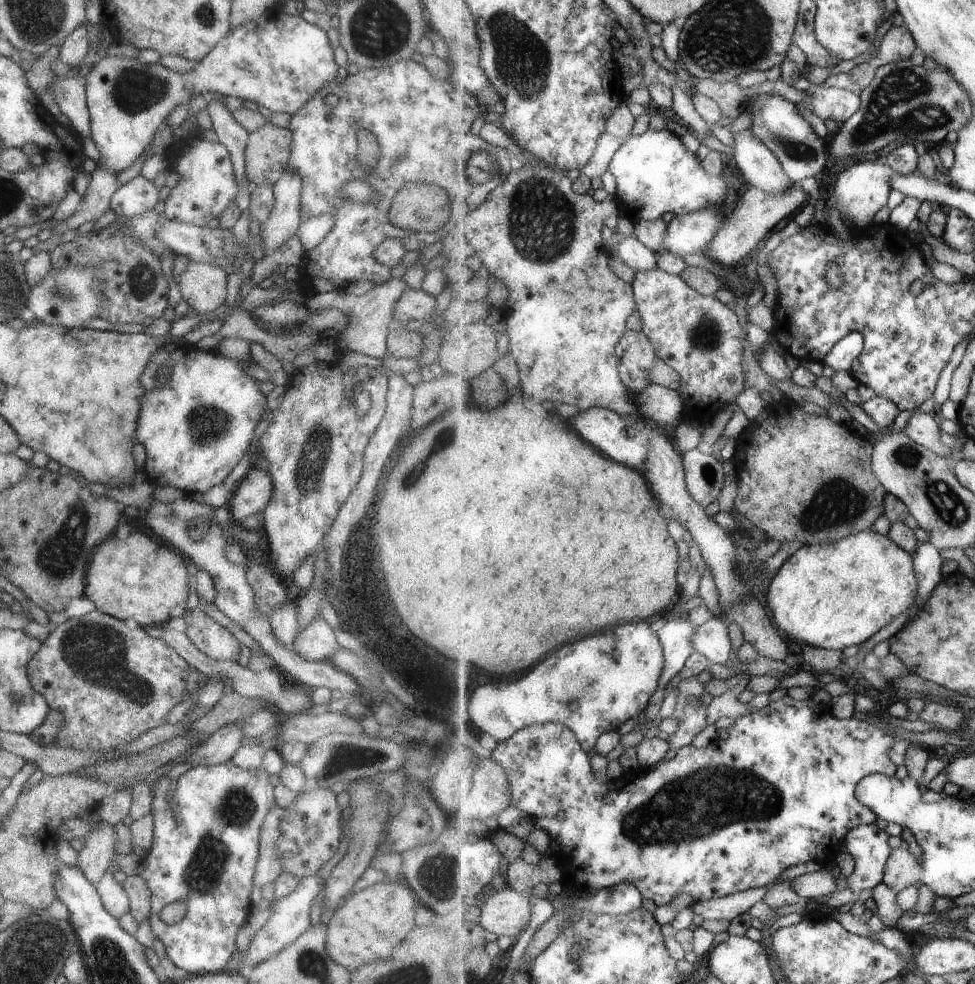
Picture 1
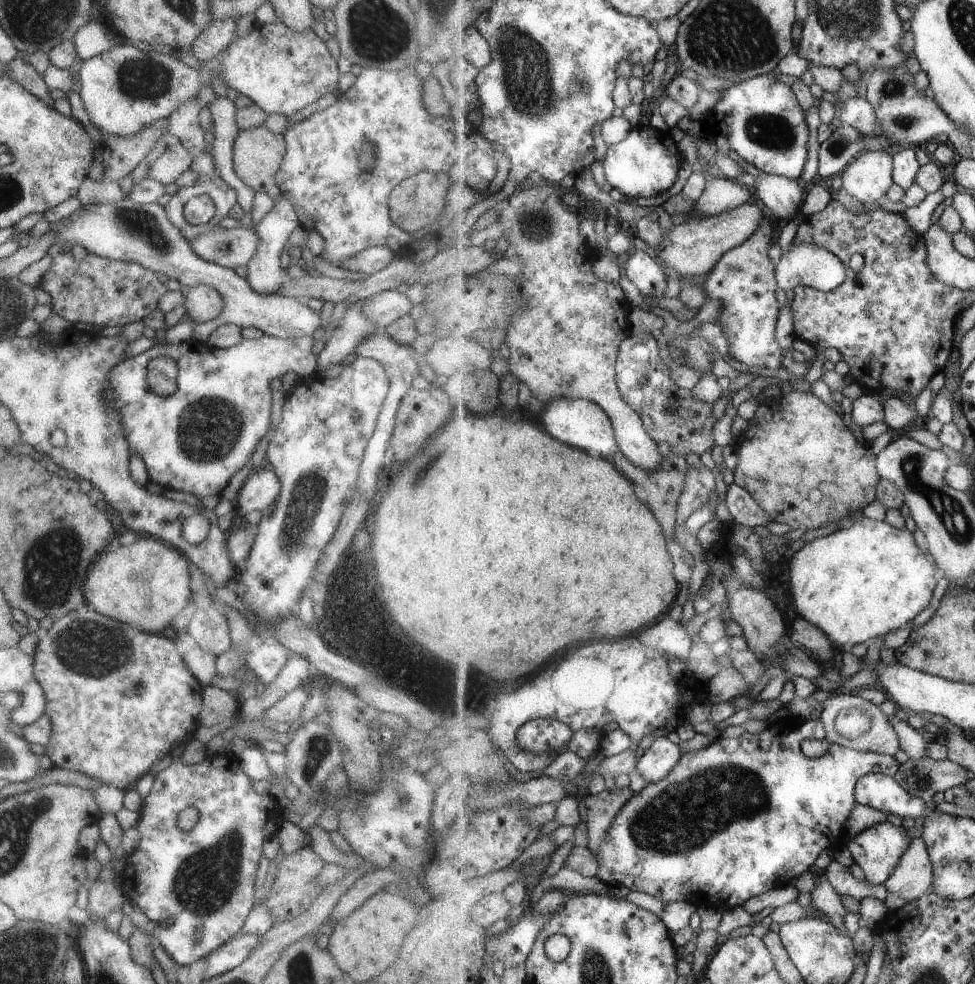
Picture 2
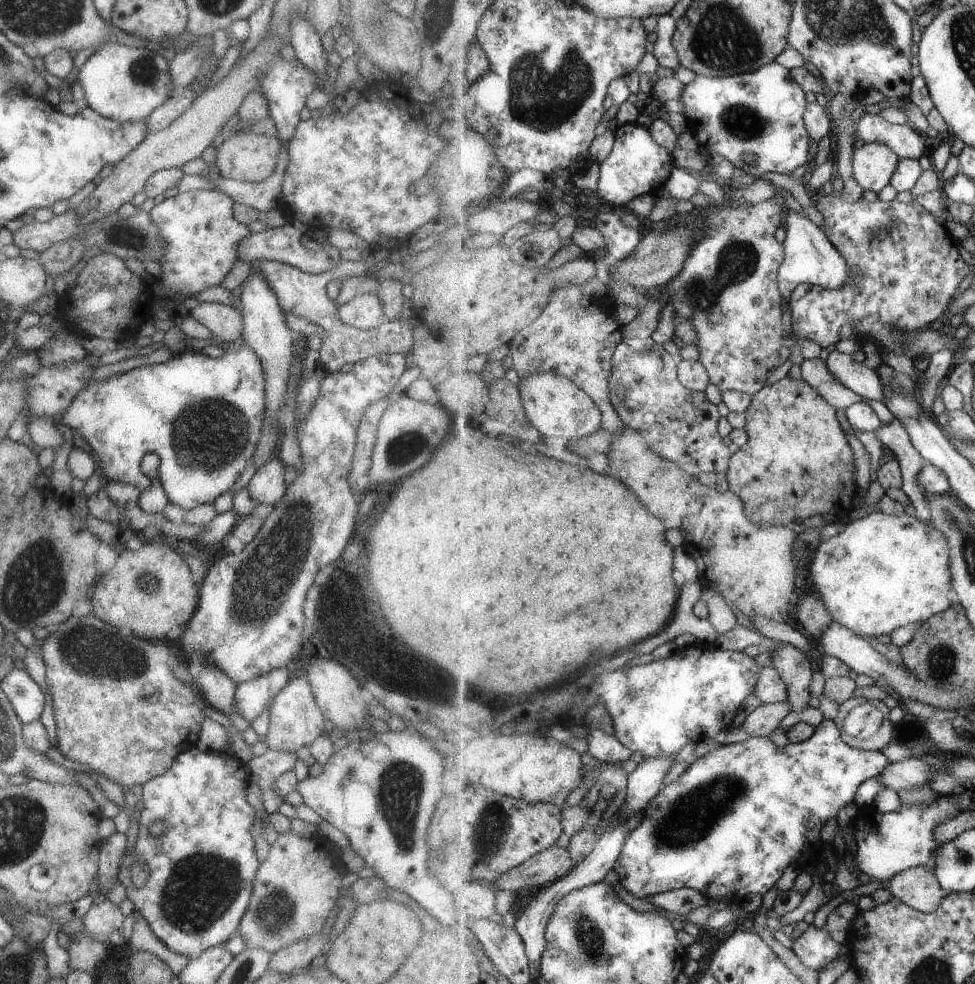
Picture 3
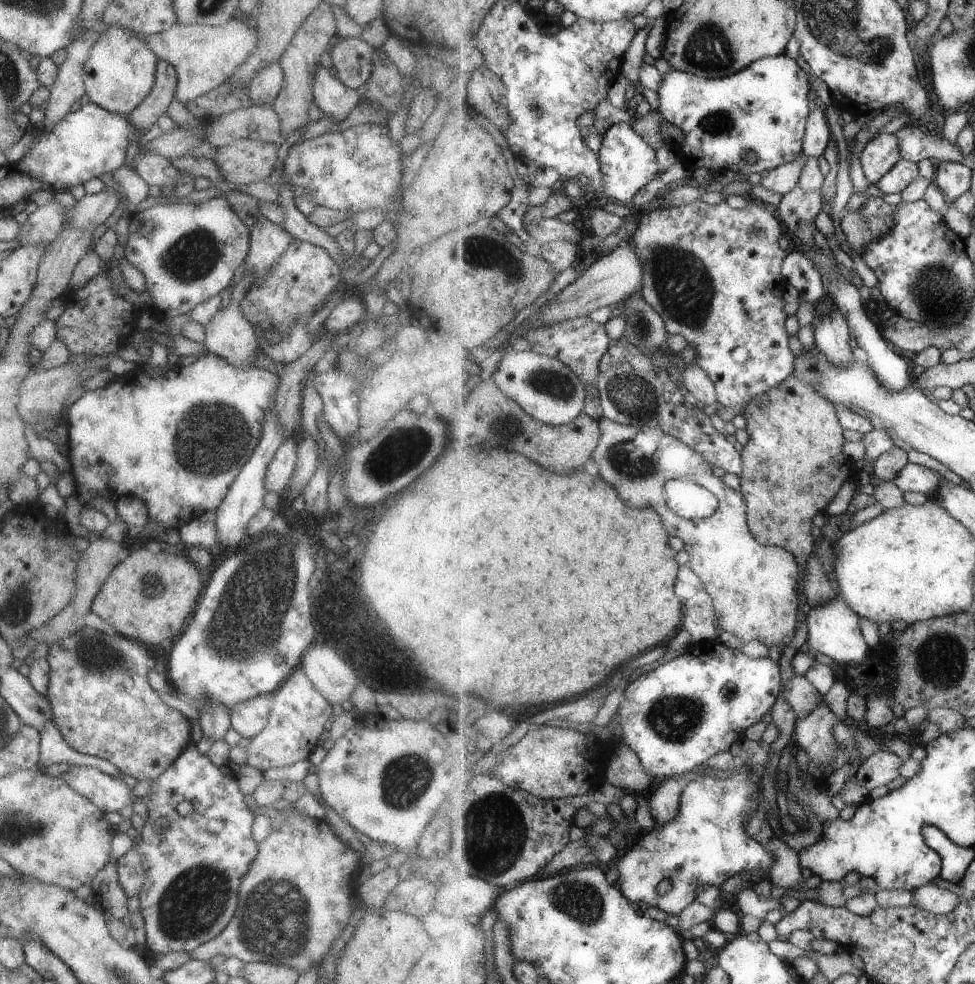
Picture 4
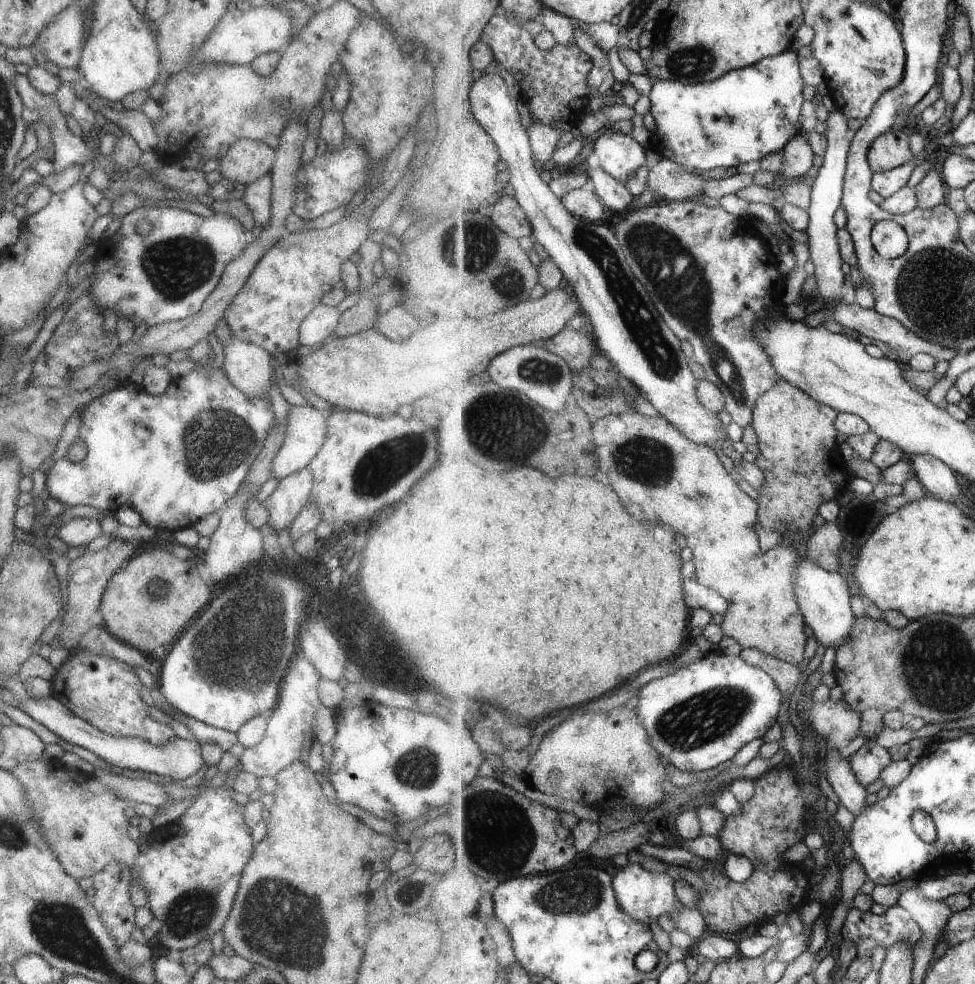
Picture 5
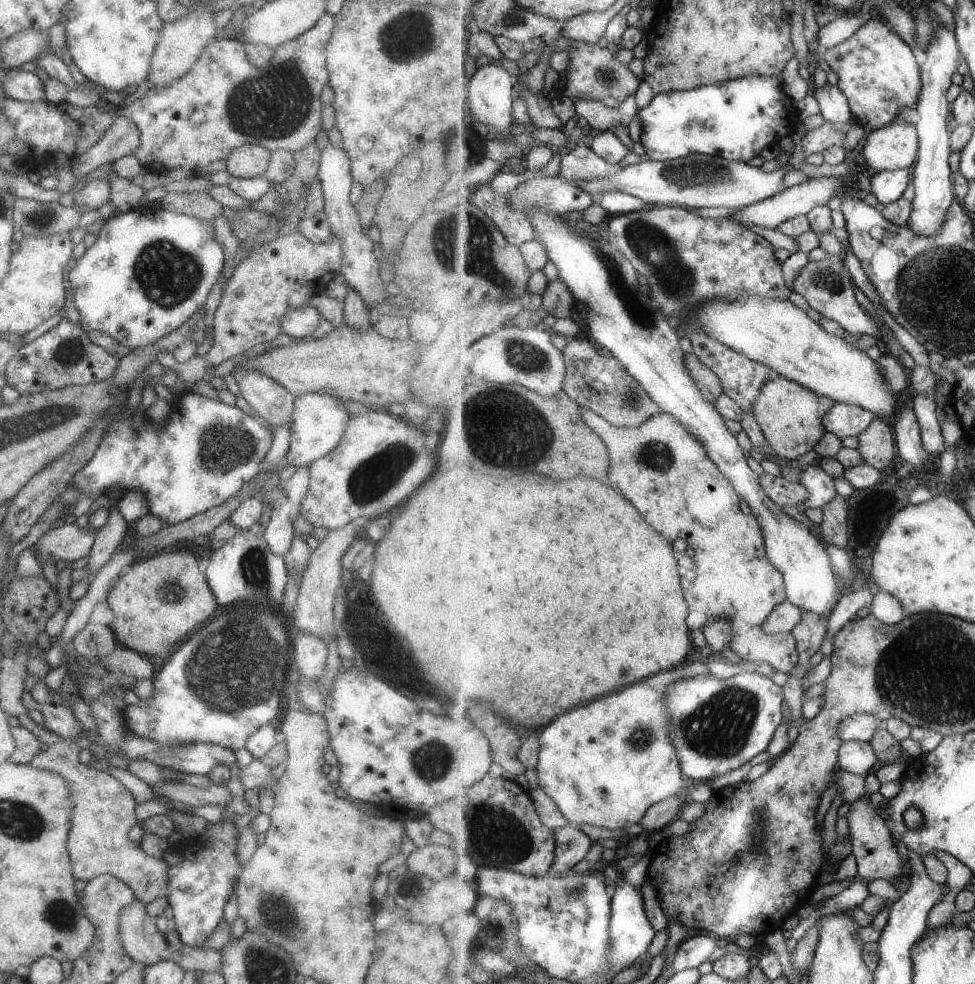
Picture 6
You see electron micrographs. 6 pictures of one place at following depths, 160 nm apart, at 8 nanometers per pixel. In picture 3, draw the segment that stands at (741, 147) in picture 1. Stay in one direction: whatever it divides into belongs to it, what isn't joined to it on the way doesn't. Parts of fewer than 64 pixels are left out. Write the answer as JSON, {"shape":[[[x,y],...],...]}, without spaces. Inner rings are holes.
{"shape":[[[785,207],[785,216],[787,216],[784,229],[786,238],[784,240],[785,262],[779,270],[778,283],[780,284],[781,294],[784,298],[790,299],[797,286],[801,284],[811,284],[814,288],[841,290],[849,278],[851,270],[849,264],[843,257],[843,254],[831,243],[827,234],[813,224],[805,214],[800,215],[797,212]]]}

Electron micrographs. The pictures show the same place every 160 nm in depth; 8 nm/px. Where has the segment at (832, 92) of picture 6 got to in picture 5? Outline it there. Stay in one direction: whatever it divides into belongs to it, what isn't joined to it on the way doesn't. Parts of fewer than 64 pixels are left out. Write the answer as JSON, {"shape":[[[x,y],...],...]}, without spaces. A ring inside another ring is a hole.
{"shape":[[[839,108],[828,114],[826,118],[826,134],[828,149],[824,156],[824,162],[820,167],[820,173],[814,180],[811,190],[812,205],[808,210],[810,214],[810,225],[806,230],[808,235],[808,245],[810,246],[811,260],[815,266],[814,273],[820,290],[820,297],[825,299],[840,299],[843,294],[843,286],[847,276],[843,274],[843,260],[840,244],[838,241],[837,226],[835,226],[835,212],[842,206],[844,195],[844,182],[848,165],[848,154],[852,140],[855,138],[856,131],[850,127],[850,118]]]}

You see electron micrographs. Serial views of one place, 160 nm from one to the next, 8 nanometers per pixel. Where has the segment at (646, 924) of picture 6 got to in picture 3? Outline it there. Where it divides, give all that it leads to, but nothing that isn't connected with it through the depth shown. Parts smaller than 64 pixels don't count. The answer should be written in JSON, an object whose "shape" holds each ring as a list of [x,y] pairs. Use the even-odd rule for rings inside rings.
{"shape":[[[823,719],[819,726],[815,726],[812,736],[804,742],[790,743],[783,747],[777,746],[769,738],[751,737],[737,744],[721,745],[715,750],[707,752],[698,759],[677,782],[664,786],[662,792],[647,804],[641,816],[641,822],[629,832],[625,846],[621,848],[621,856],[615,864],[614,871],[617,873],[621,886],[638,899],[647,896],[657,896],[661,892],[669,892],[679,888],[689,888],[698,891],[705,898],[723,896],[731,903],[741,904],[749,894],[767,894],[777,884],[777,880],[783,876],[783,871],[789,864],[800,866],[802,860],[810,854],[820,858],[825,855],[828,848],[829,832],[836,827],[837,814],[844,806],[852,804],[857,806],[857,792],[866,781],[878,778],[892,765],[892,761],[883,752],[867,751],[849,746],[841,736],[840,728],[835,721]]]}

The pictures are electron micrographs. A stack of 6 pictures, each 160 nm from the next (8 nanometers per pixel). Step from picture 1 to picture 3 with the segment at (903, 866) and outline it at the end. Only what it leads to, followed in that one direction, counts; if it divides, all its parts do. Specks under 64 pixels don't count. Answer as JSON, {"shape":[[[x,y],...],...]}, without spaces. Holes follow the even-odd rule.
{"shape":[[[921,866],[905,870],[887,882],[872,879],[869,884],[859,885],[855,889],[855,894],[857,896],[871,895],[884,888],[891,892],[892,897],[924,913],[937,910],[941,906],[941,900],[948,896],[935,872]]]}

